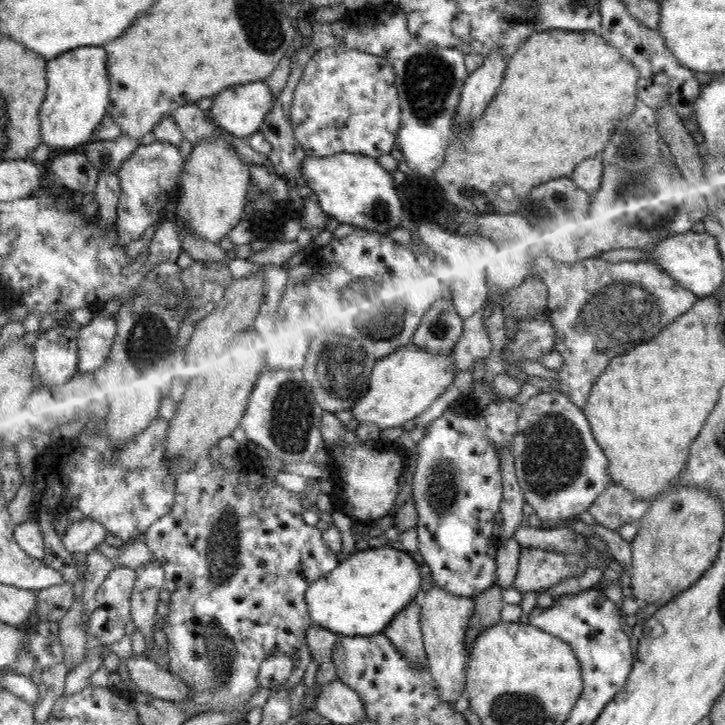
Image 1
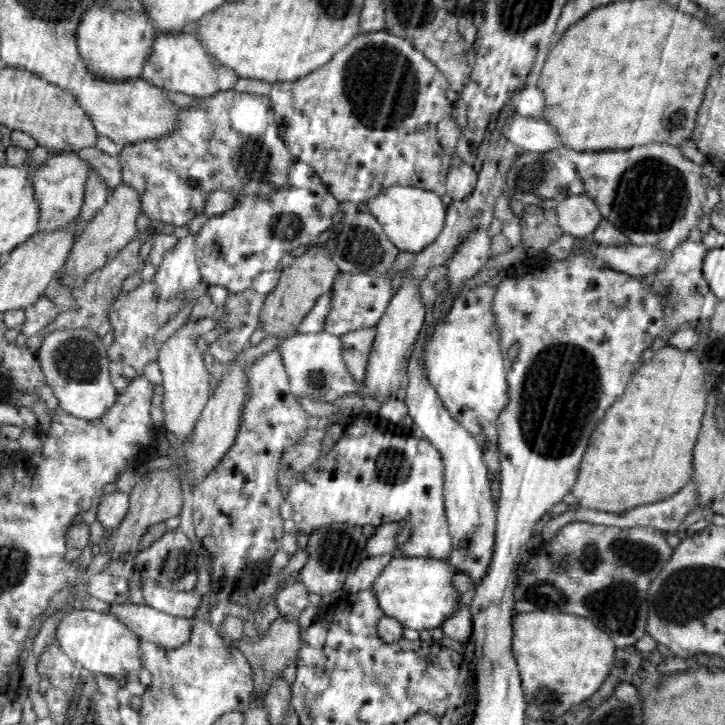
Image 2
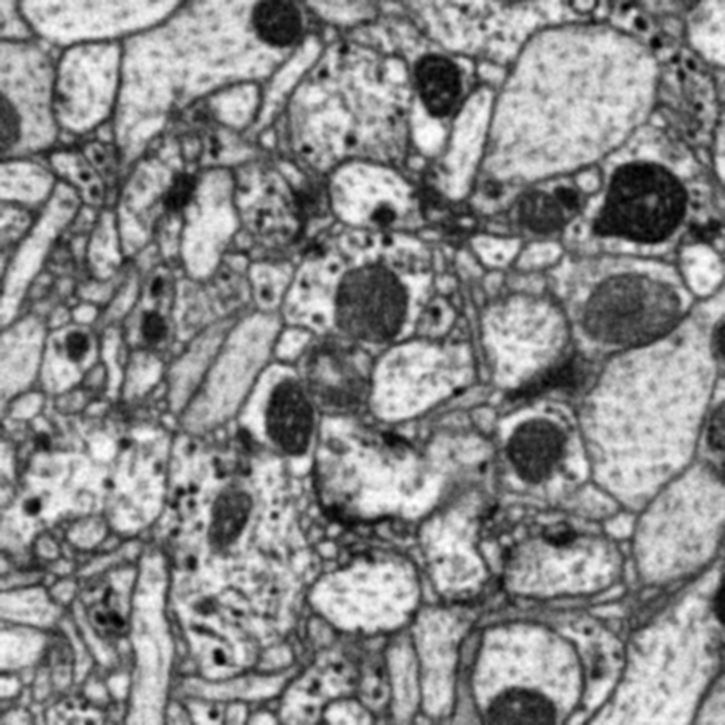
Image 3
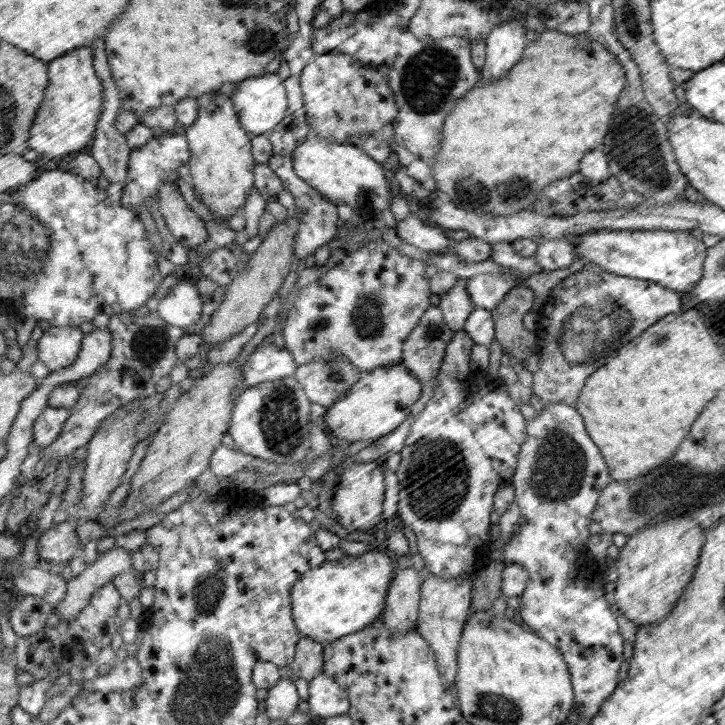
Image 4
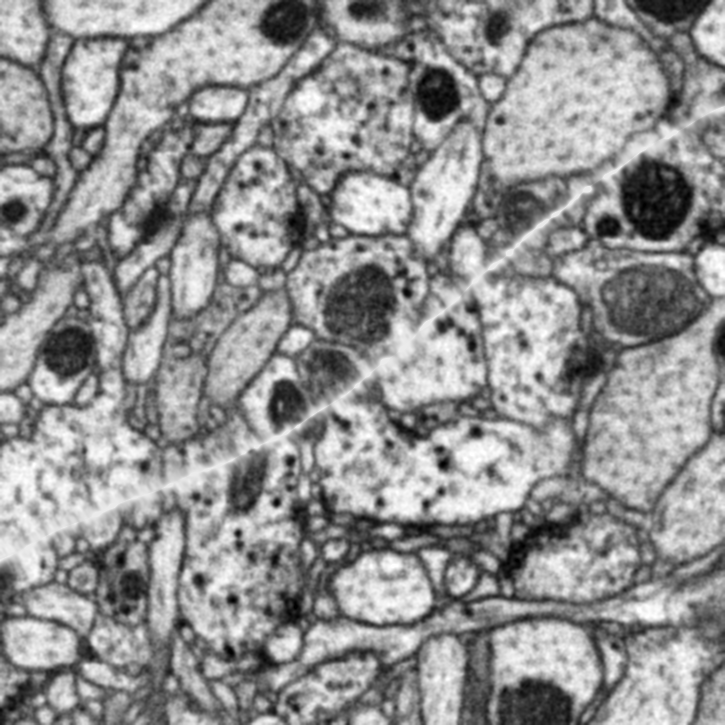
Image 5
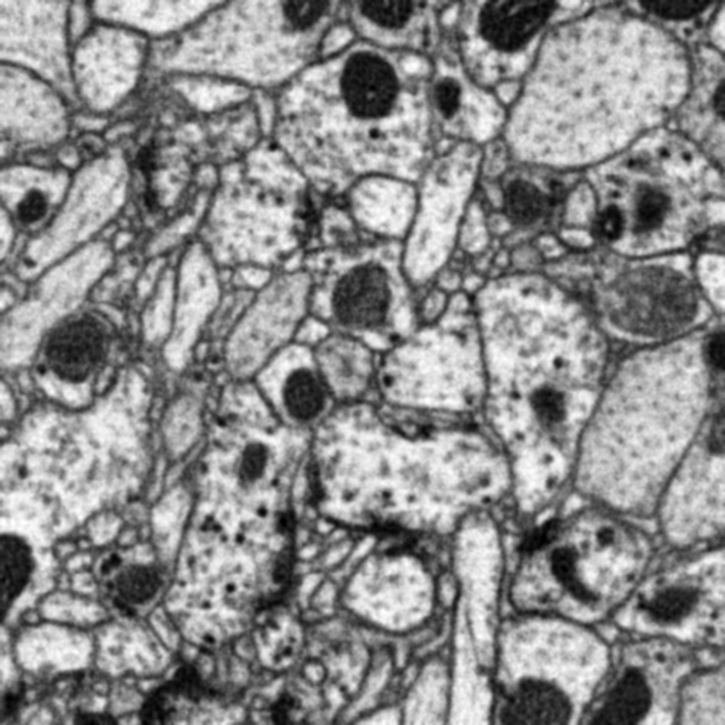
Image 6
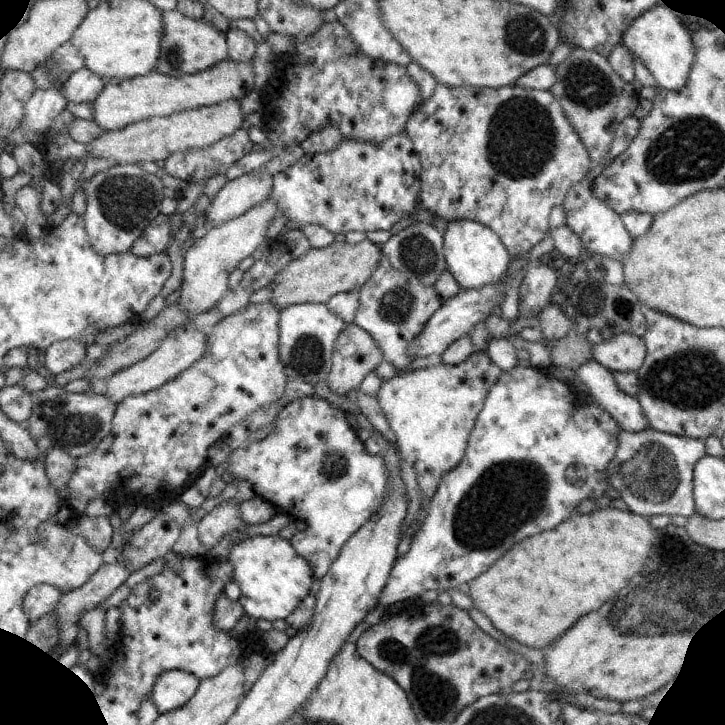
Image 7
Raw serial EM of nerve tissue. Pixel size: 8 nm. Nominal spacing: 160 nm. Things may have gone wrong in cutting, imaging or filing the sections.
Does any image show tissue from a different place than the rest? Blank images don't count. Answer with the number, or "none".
none

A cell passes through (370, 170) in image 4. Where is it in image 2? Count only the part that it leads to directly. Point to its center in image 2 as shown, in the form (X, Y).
(413, 218)

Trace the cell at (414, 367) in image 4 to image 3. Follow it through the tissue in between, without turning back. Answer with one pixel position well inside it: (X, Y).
(438, 322)

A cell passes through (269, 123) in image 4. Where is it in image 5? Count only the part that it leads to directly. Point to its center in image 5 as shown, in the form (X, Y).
(214, 106)

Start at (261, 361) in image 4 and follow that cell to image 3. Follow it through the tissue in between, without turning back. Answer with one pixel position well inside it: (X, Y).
(293, 342)

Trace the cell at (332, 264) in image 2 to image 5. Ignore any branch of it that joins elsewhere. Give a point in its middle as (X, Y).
(250, 345)

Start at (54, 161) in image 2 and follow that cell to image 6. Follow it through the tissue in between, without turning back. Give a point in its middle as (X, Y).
(33, 196)

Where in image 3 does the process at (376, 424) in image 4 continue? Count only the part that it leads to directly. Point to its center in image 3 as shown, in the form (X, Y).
(422, 373)

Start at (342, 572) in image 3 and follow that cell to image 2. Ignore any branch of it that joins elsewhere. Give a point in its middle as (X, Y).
(419, 591)

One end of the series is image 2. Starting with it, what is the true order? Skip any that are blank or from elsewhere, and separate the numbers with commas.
2, 7, 6, 5, 3, 1, 4

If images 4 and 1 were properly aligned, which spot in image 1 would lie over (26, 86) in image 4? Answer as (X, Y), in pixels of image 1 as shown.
(20, 88)

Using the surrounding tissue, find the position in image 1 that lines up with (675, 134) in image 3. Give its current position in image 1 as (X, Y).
(670, 136)

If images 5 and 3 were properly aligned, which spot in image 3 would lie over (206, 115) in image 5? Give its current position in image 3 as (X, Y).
(212, 111)

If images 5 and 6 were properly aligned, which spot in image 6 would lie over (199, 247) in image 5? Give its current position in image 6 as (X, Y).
(205, 243)

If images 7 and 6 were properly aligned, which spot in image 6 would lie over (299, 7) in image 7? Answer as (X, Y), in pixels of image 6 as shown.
(116, 98)

